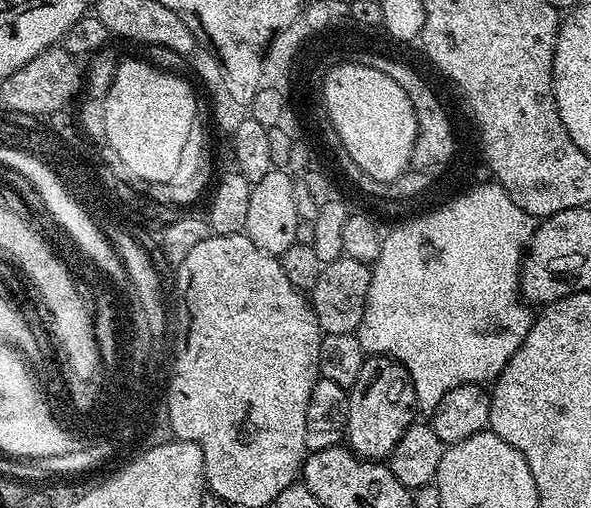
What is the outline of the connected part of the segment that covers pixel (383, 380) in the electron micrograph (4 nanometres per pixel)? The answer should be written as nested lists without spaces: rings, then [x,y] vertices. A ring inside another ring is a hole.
[[[367,356],[364,367],[360,367],[360,376],[348,392],[348,448],[357,457],[368,461],[389,458],[396,443],[400,443],[400,435],[404,435],[404,431],[415,424],[414,413],[419,412],[418,396],[408,371],[399,361],[393,361],[390,357]]]

